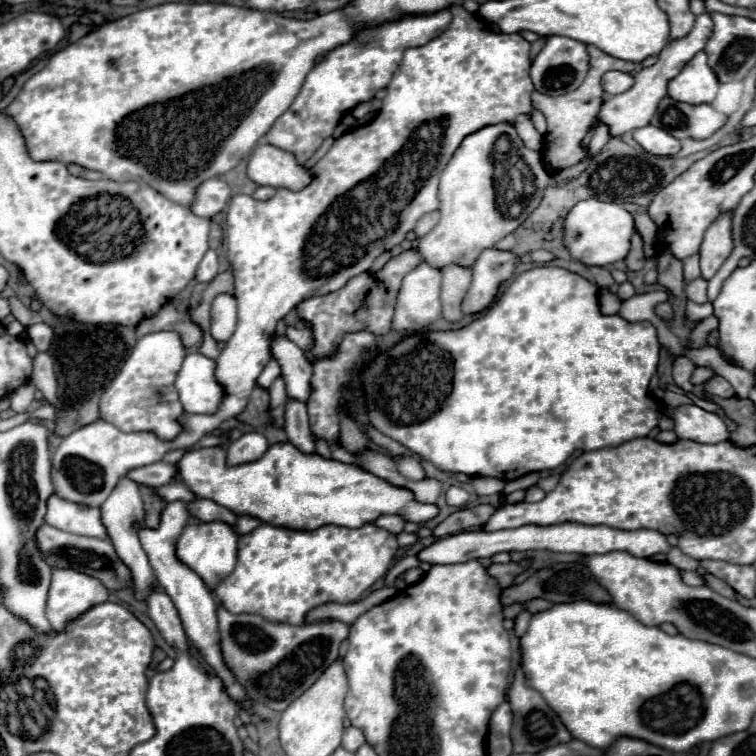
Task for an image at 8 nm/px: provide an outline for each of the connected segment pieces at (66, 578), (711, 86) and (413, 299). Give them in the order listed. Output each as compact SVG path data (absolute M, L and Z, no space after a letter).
M54 569L52 585L48 593L46 617L52 629L62 631L64 625L78 615L86 613L90 607L108 601L108 589L102 581L78 573L74 569Z
M696 53L682 71L670 79L668 85L668 97L674 97L674 101L682 103L712 103L718 93L718 79L714 71L706 63L706 53Z
M420 263L404 277L392 319L392 331L410 335L440 319L440 281L442 271L428 263Z

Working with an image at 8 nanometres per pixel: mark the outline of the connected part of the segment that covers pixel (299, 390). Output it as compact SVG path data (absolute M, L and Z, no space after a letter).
M274 335L274 341L270 341L270 353L282 369L288 397L306 401L310 395L312 365L304 357L304 351L298 345L294 345L288 337Z

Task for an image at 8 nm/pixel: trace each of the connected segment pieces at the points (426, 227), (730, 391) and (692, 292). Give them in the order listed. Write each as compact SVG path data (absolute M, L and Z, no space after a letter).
M432 211L432 213L426 213L418 223L416 223L416 227L414 227L414 231L416 231L416 235L418 237L422 237L422 235L426 235L426 233L430 233L434 227L436 227L436 223L438 223L438 217L440 217L440 213L438 211Z
M714 375L712 379L708 379L708 381L704 383L704 391L706 391L708 395L718 395L718 397L726 397L726 399L736 397L734 387L732 387L722 375Z
M702 277L694 279L688 287L686 287L686 297L692 299L694 303L706 303L706 281Z

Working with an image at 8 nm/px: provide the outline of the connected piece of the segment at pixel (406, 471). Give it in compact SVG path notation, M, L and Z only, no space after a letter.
M396 457L394 461L398 465L398 471L406 479L412 479L412 481L424 479L424 469L422 469L422 465L420 465L420 461L416 457Z

